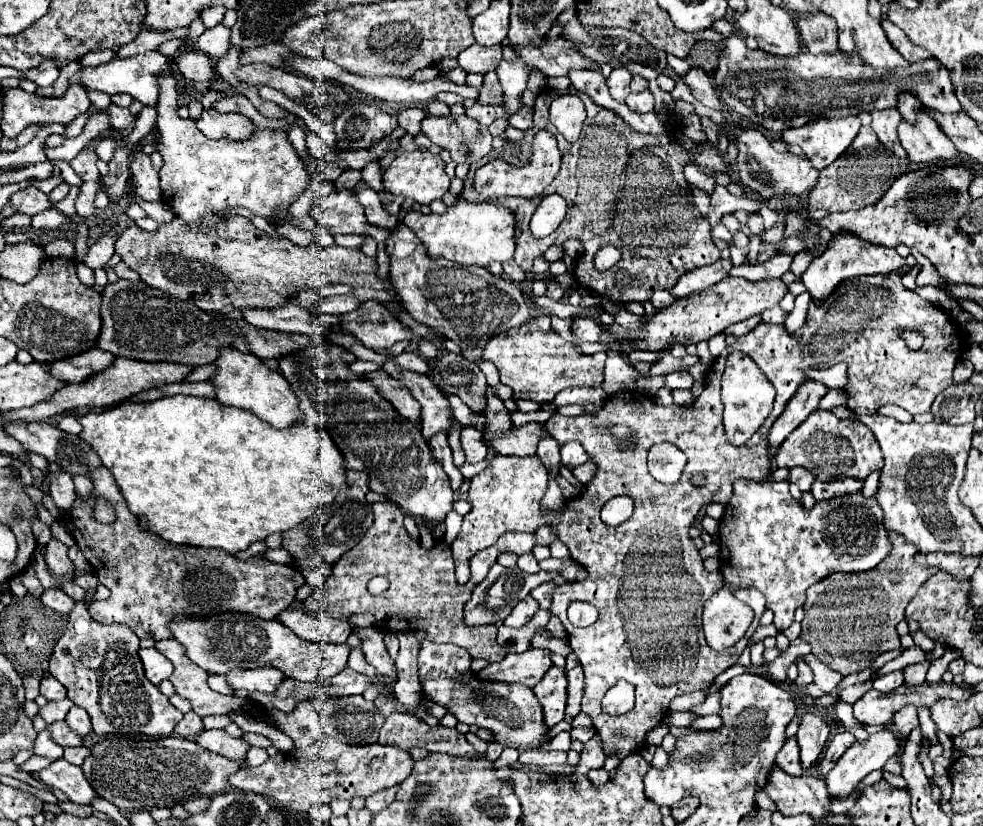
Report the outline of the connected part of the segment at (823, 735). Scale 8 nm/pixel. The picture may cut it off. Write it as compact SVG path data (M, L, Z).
M804 713L800 717L796 741L800 747L800 761L802 761L804 769L808 769L816 763L822 747L826 745L828 733L830 733L830 729L822 717L818 717L814 713Z

